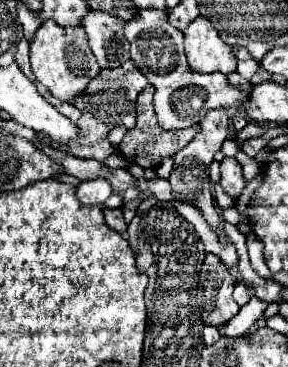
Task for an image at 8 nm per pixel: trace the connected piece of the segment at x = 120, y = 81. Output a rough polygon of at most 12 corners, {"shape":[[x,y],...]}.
{"shape":[[132,60],[102,68],[82,96],[80,138],[54,150],[104,162],[108,132],[134,128],[136,96],[148,80]]}

